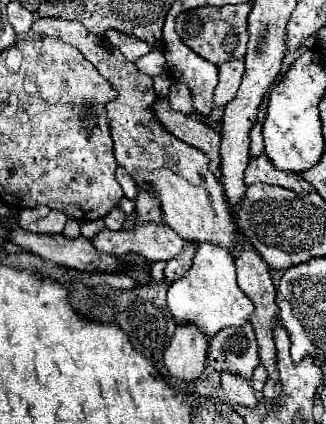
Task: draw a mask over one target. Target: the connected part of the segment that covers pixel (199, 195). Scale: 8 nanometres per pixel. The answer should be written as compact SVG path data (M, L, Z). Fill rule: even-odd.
M40 17L34 21L32 31L40 37L58 37L76 47L118 91L118 99L106 105L114 139L114 157L118 165L124 167L138 185L142 185L142 189L156 195L166 225L170 225L184 241L210 241L234 251L238 233L230 221L222 185L210 173L208 159L202 151L178 141L172 133L166 133L166 129L158 125L152 109L156 101L152 77L142 73L132 61L126 61L114 45L110 45L104 37L90 33L78 21Z

